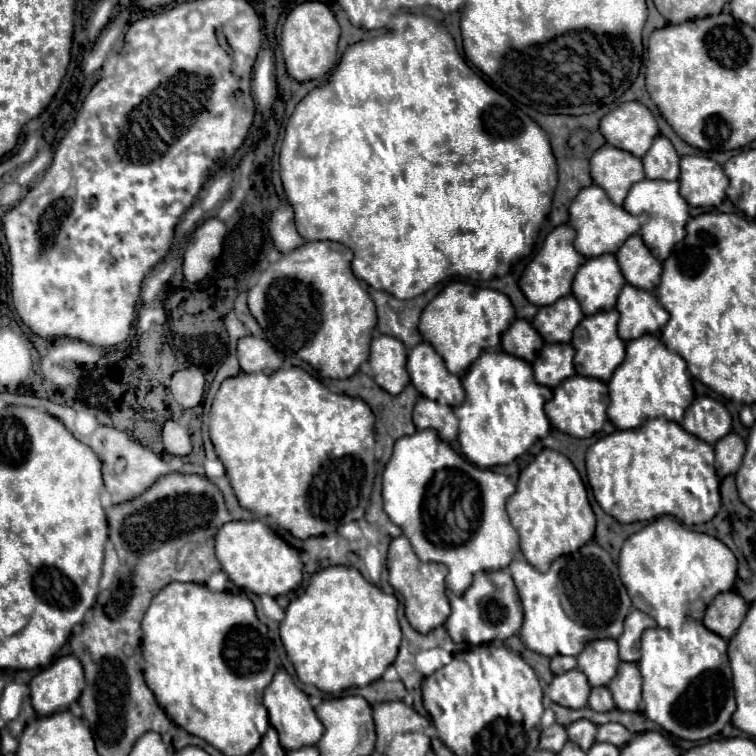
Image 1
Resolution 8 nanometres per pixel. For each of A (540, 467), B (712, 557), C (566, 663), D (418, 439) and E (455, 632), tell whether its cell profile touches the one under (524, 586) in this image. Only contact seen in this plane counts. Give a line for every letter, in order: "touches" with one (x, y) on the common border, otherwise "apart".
A: touches (554, 560)
B: touches (624, 585)
C: touches (563, 654)
D: touches (511, 561)
E: touches (518, 597)

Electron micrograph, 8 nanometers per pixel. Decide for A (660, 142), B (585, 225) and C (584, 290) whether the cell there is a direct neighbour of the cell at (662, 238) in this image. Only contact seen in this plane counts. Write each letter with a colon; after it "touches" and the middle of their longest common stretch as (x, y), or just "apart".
A: touches (661, 179)
B: touches (629, 213)
C: apart

